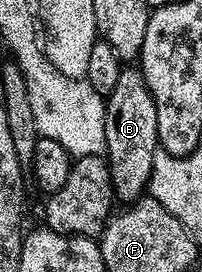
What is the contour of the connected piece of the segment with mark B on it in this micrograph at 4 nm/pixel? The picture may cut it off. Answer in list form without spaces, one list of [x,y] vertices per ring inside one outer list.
[[[125,66],[118,73],[118,85],[106,96],[104,105],[106,113],[106,158],[110,177],[112,178],[112,190],[121,204],[131,205],[147,192],[148,182],[154,169],[154,157],[156,156],[160,142],[158,141],[158,109],[154,109],[154,97],[146,85],[146,77],[140,72],[139,66]]]

